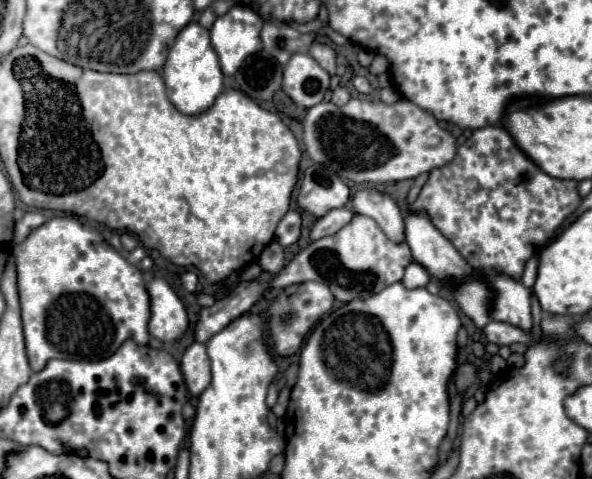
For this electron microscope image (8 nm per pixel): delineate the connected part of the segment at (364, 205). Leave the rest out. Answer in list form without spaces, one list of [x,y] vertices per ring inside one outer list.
[[[362,189],[352,197],[352,205],[360,215],[372,217],[394,243],[404,243],[404,217],[396,201],[376,189]]]

